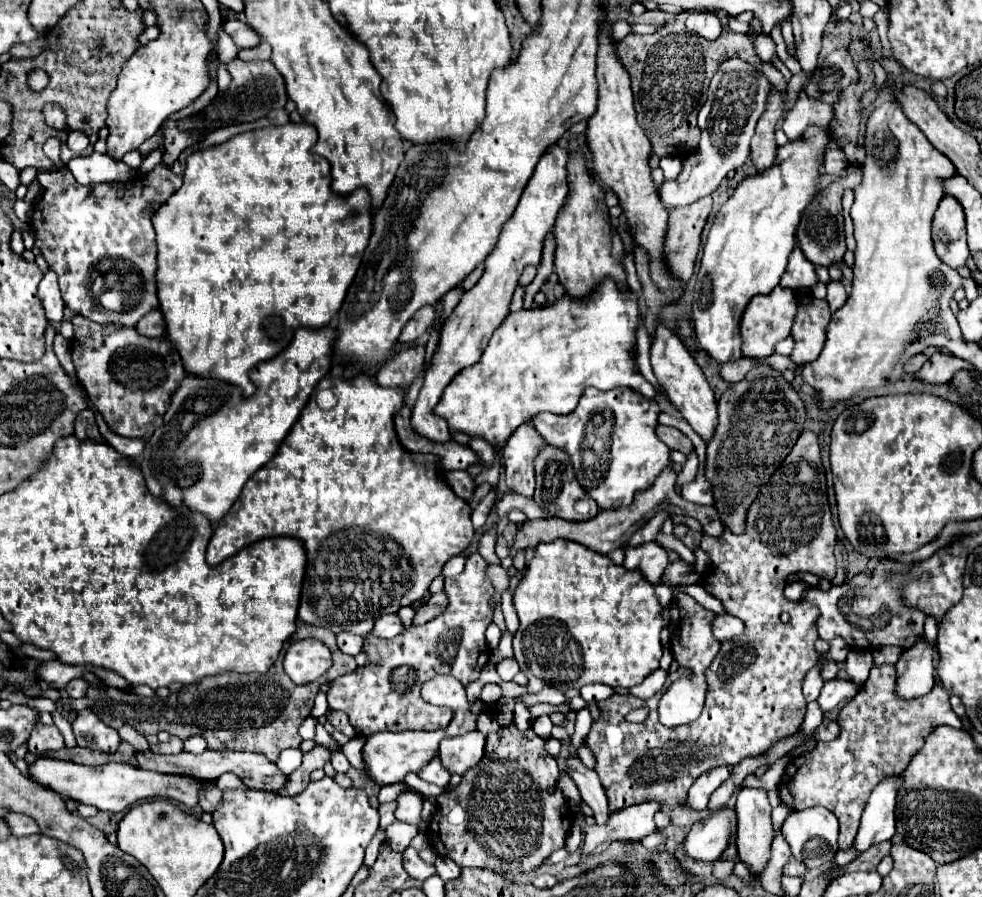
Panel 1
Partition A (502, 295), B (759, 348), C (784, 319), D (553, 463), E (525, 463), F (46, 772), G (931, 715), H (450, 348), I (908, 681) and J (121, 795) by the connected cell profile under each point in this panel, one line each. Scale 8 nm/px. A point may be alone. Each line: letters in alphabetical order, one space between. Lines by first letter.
A H
B C
D
E
F J
G
I

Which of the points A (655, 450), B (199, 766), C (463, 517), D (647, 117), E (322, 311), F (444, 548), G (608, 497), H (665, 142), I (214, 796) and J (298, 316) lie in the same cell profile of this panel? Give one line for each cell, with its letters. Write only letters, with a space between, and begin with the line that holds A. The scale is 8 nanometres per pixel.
A G
B
C F
D H
E J
I

